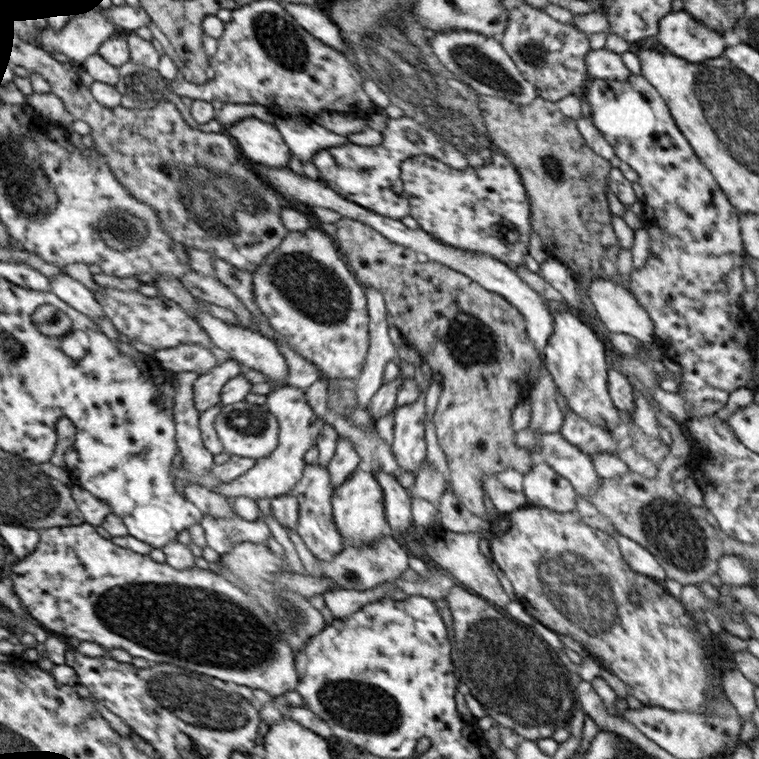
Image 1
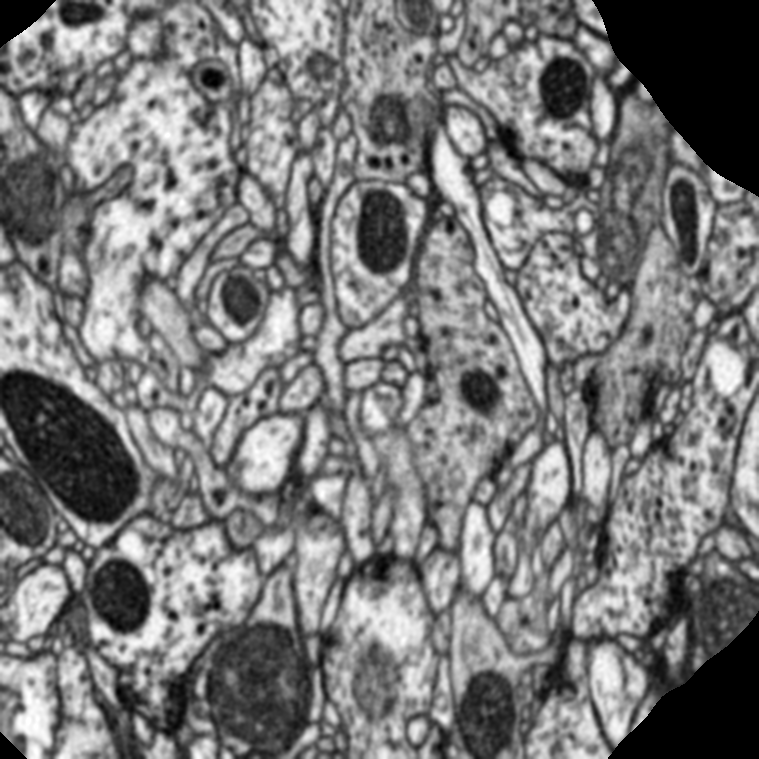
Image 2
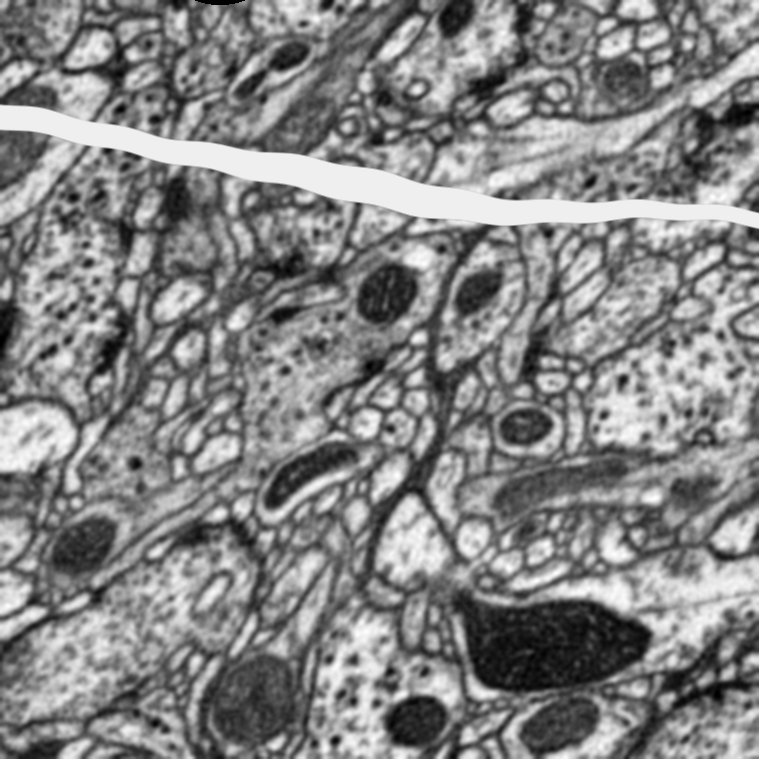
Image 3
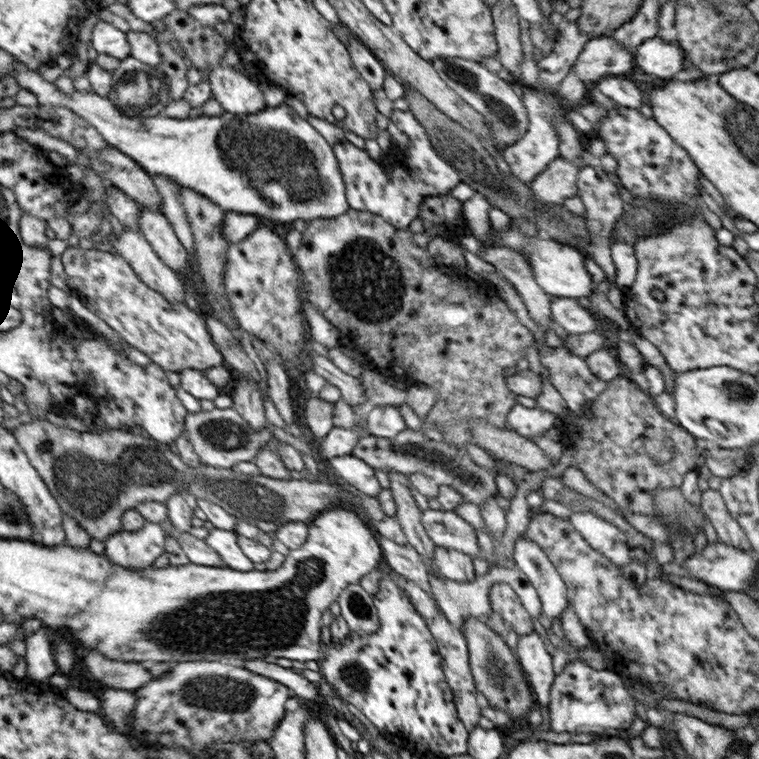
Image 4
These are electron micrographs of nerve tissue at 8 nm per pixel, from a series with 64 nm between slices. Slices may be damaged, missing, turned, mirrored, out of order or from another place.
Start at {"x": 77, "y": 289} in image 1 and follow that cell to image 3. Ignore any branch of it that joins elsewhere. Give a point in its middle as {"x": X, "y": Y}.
{"x": 712, "y": 254}

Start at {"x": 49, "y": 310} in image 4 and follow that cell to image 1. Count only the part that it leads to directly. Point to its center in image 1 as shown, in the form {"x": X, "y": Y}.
{"x": 123, "y": 454}

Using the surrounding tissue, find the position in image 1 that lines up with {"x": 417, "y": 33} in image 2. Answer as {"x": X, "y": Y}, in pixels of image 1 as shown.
{"x": 153, "y": 105}

